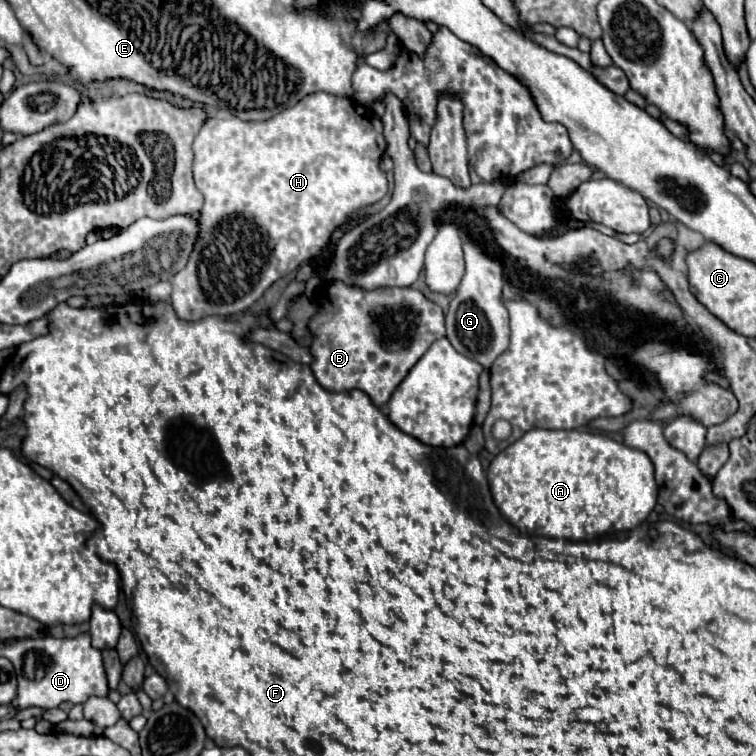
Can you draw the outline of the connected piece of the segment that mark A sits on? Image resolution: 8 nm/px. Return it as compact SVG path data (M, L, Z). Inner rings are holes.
M533 428L495 456L487 478L501 514L521 532L547 538L591 540L611 530L631 530L641 524L657 504L657 484L649 456L597 431Z

